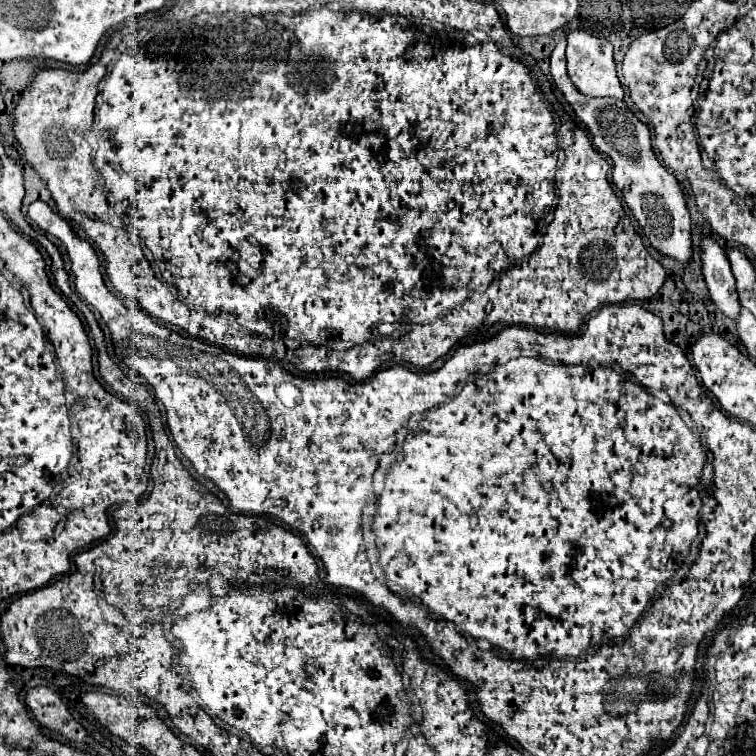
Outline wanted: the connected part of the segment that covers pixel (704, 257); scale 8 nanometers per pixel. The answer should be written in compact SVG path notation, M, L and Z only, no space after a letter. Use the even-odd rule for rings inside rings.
M701 236L701 272L715 306L729 318L739 314L735 278L731 274L725 250L711 238Z

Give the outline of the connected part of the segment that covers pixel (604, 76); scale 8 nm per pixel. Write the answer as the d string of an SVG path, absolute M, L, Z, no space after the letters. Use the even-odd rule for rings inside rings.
M581 30L571 32L567 36L567 72L573 84L587 96L623 98L623 86L617 78L617 70L613 62L613 44L605 38L597 38Z

